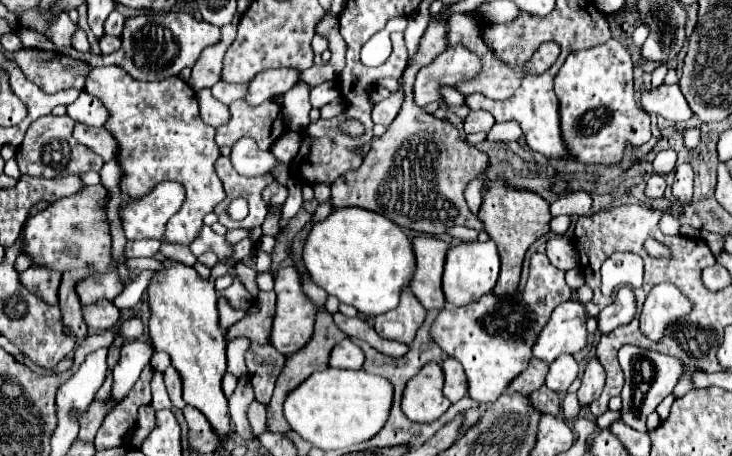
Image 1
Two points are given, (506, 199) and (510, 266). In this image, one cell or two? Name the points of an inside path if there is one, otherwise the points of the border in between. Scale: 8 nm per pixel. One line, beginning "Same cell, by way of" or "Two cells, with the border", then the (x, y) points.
Same cell, by way of (513, 246)

